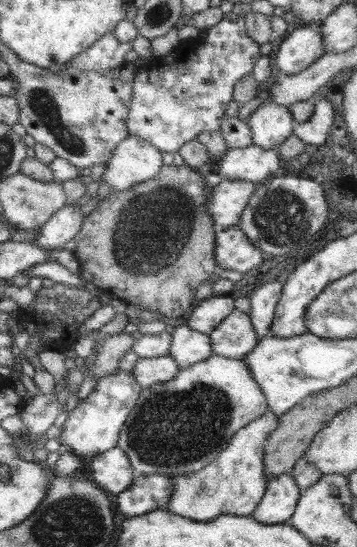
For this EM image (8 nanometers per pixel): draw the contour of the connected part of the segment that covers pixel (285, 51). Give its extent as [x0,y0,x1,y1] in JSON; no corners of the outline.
[274,25,325,75]

